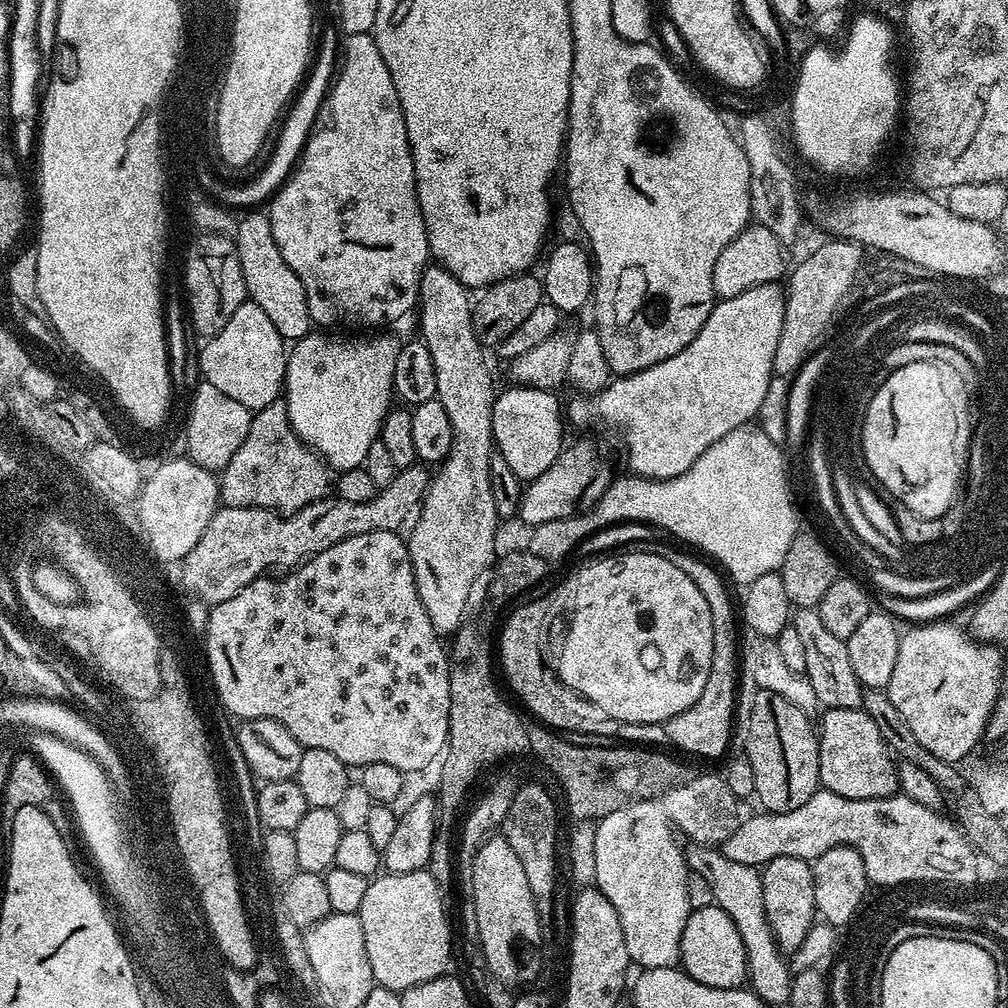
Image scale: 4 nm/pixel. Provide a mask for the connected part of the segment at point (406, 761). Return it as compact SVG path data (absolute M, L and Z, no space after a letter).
M335 544L330 550L322 550L314 558L304 561L295 570L289 571L281 580L268 580L261 578L250 582L234 598L226 598L226 602L213 604L209 607L209 622L202 631L204 648L208 651L208 668L212 671L212 684L216 687L216 696L220 704L232 716L237 716L237 721L257 720L270 718L274 722L282 722L294 738L305 748L330 750L334 758L338 758L349 766L363 766L374 762L386 762L390 766L398 766L405 774L420 772L427 764L432 764L436 759L441 759L448 743L448 723L450 722L450 656L446 651L441 637L434 630L430 622L430 614L420 616L422 622L416 628L380 628L380 630L360 630L350 628L334 618L334 590L332 590L332 568L334 568L334 552L342 552L342 546Z

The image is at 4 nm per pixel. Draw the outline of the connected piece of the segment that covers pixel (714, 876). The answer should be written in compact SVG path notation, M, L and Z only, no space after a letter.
M689 843L686 848L686 859L689 869L695 875L706 878L715 907L721 908L734 922L742 938L742 946L746 946L747 983L751 991L756 993L756 997L765 1006L787 1005L794 972L770 930L770 922L766 918L766 906L762 902L760 872L750 866L742 866L742 862L734 862L731 858L726 858L719 847L707 844Z

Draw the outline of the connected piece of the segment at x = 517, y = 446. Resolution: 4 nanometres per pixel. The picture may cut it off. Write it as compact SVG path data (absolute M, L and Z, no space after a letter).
M531 386L511 387L497 395L492 407L492 443L495 451L506 460L517 478L521 482L527 482L538 478L538 474L546 474L546 470L550 470L550 466L554 466L554 462L559 458L566 444L564 420L560 417L560 400L555 391Z

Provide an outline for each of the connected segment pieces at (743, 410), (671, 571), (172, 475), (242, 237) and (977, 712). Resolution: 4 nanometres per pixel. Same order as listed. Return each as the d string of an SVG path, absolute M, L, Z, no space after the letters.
M775 283L754 286L750 290L746 290L737 296L726 296L717 299L710 310L710 318L706 318L702 330L698 330L698 334L694 338L694 342L690 342L690 346L678 350L678 354L674 354L670 358L666 358L646 370L629 372L627 376L616 376L601 392L595 393L592 399L576 398L580 400L576 400L572 404L573 422L576 424L588 424L591 422L592 416L597 416L602 423L609 424L612 428L617 428L617 430L620 431L621 438L624 439L624 448L628 451L627 471L629 473L637 476L647 476L649 480L673 480L676 476L681 476L683 472L688 472L690 466L694 466L696 459L699 458L707 448L714 446L714 442L718 442L723 436L733 432L734 429L743 428L749 422L757 419L760 407L762 406L762 398L766 398L766 390L770 386L774 375L772 363L774 362L774 354L778 350L778 338L782 334L785 295L785 289L781 287L779 283Z
M624 550L619 554L604 554L593 564L588 564L574 579L574 595L571 597L570 629L572 634L568 640L568 648L563 654L564 669L568 685L586 690L593 700L600 703L605 710L618 717L635 719L643 724L663 725L670 718L682 714L698 698L702 698L702 690L706 690L706 678L710 678L710 662L714 658L714 622L710 618L710 606L706 606L706 598L702 598L702 590L694 586L690 578L674 562L654 554L651 550Z
M171 458L167 467L156 473L144 493L143 517L145 528L150 529L152 544L159 556L183 561L194 550L198 538L211 522L220 504L220 486L217 477L187 458Z
M248 210L243 214L245 216L241 215L237 222L234 243L238 262L242 266L247 299L270 317L274 330L278 330L285 342L298 341L314 328L310 310L306 306L306 290L302 290L298 274L286 266L286 258L282 258L282 250L278 250L278 242L274 242L274 230L270 230L267 211Z
M929 622L917 623L909 632L905 631L900 638L900 645L898 646L898 662L894 662L894 674L890 676L890 682L886 689L890 698L890 702L894 704L902 712L903 718L906 718L912 724L913 732L918 742L922 746L926 746L931 754L940 758L947 763L955 764L960 758L975 753L977 751L976 743L980 739L985 739L988 722L992 719L992 711L996 709L996 700L1000 697L1000 685L1005 679L1004 676L1004 660L1000 657L1000 652L995 643L992 642L977 642L975 639L968 640L969 633L959 628L956 624L948 624L950 622Z

